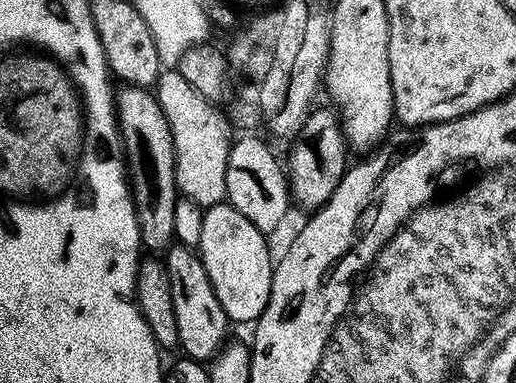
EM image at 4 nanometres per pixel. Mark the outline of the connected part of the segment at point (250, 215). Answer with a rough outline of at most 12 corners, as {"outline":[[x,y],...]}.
{"outline":[[261,139],[227,157],[225,199],[272,233],[291,208],[283,163]]}

